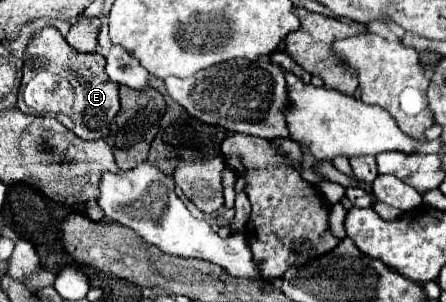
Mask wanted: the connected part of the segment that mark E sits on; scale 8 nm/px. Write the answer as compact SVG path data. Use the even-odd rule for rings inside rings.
M46 26L42 28L40 32L36 32L26 50L24 50L24 66L22 68L23 76L18 93L18 100L16 106L22 110L22 112L28 112L32 114L32 110L26 105L23 97L23 90L27 85L27 82L31 82L35 79L35 82L40 82L38 74L47 74L53 77L62 76L66 78L72 88L74 88L74 116L72 116L72 122L74 122L74 128L72 132L76 132L76 136L84 138L84 140L100 140L100 138L106 138L108 136L108 130L110 130L110 122L112 118L116 116L118 108L120 108L120 102L118 102L118 86L116 82L112 82L108 78L108 74L104 72L104 56L92 52L92 54L80 54L78 50L72 50L72 46L68 46L66 38L54 28L54 26Z

